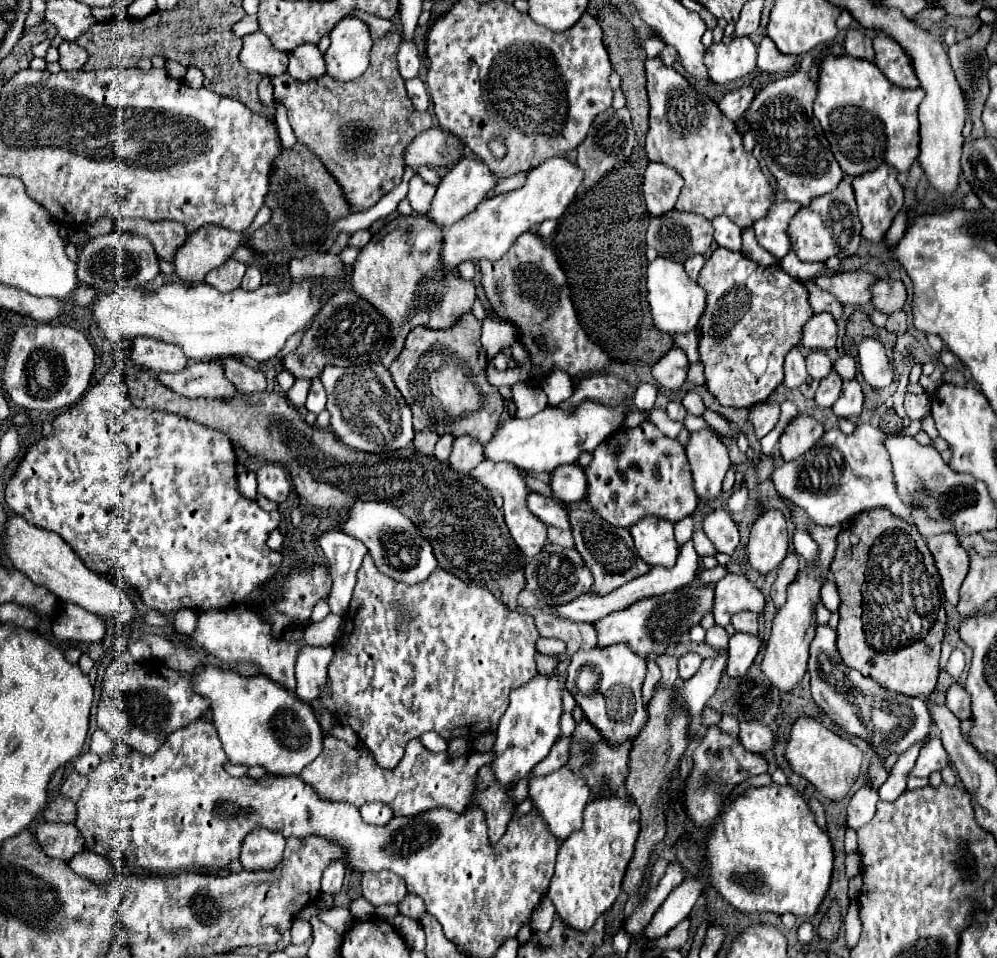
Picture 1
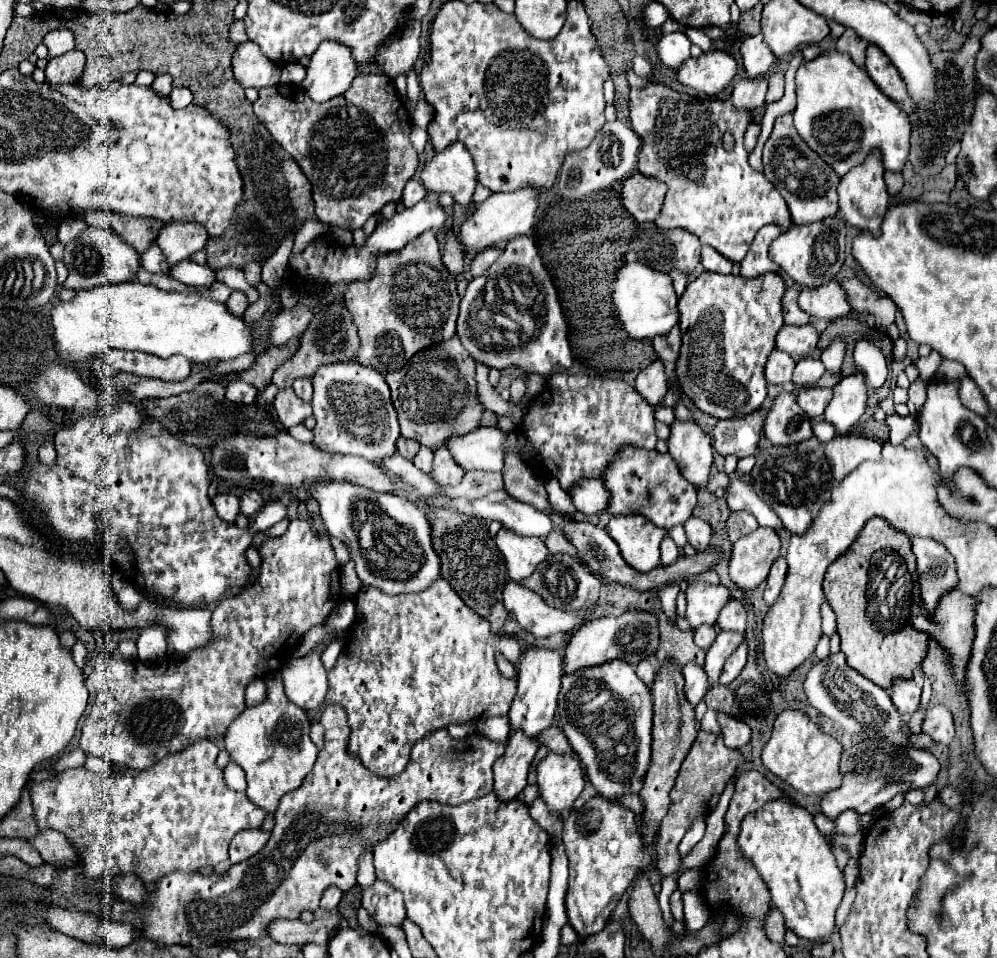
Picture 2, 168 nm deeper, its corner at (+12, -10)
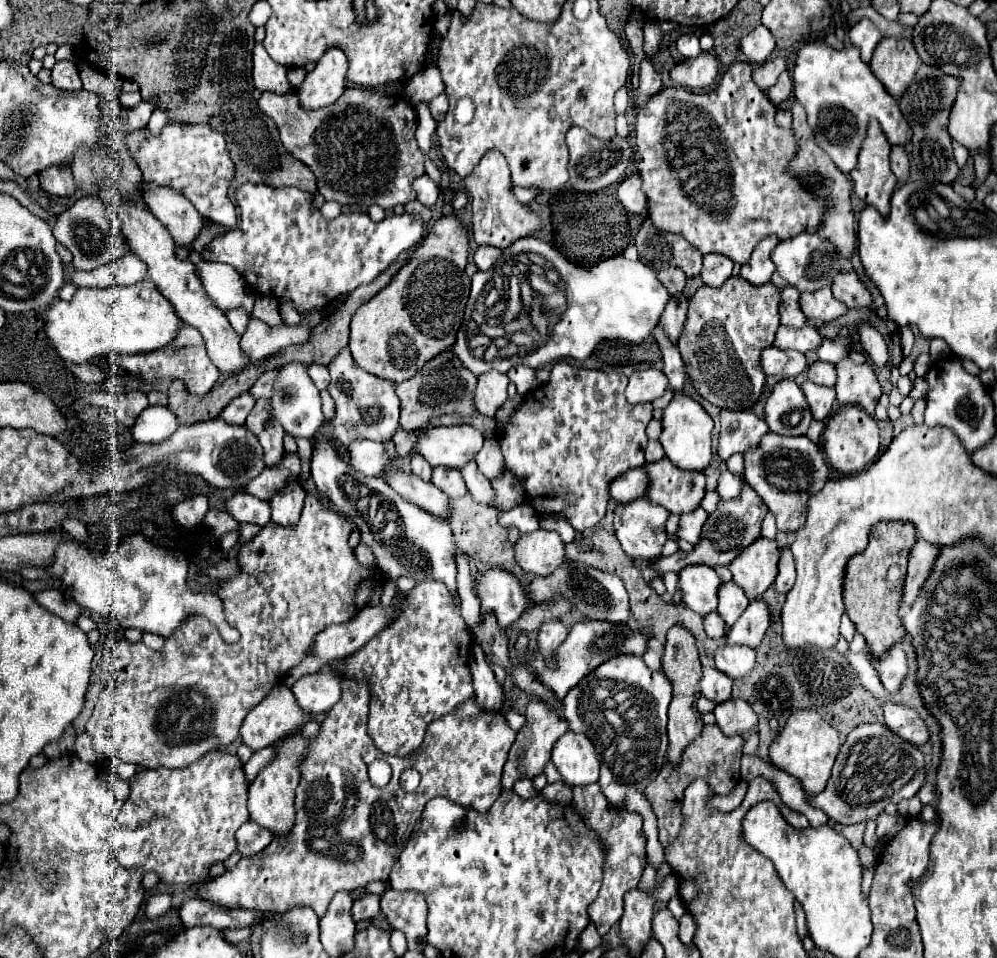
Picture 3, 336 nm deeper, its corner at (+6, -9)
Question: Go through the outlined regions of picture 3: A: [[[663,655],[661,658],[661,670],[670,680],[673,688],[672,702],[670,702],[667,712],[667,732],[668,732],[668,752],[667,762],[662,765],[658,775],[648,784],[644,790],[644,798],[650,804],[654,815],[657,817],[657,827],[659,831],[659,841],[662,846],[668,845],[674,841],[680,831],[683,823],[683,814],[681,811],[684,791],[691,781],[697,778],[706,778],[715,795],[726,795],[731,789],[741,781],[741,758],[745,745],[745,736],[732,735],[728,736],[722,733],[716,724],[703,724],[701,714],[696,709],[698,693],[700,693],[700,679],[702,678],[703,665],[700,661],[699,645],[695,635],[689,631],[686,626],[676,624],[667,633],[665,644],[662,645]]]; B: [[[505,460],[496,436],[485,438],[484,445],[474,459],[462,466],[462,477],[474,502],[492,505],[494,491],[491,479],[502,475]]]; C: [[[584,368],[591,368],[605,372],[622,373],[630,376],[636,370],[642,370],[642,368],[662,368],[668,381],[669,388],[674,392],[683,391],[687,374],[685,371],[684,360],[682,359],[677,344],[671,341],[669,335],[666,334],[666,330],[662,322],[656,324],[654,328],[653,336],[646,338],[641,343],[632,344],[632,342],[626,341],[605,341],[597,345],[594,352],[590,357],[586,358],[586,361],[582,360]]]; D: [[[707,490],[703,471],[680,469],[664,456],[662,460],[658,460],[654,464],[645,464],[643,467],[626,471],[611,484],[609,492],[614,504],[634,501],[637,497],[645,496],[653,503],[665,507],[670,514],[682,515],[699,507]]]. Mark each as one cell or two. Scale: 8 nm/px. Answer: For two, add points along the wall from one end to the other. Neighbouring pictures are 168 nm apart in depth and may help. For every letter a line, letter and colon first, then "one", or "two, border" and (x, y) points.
A: two, border (703, 724), (699, 733), (681, 751), (677, 762), (667, 762)
B: two, border (475, 459), (477, 468), (490, 480)
C: two, border (651, 337), (659, 346), (662, 367)
D: two, border (642, 467), (647, 472), (648, 478), (645, 495)

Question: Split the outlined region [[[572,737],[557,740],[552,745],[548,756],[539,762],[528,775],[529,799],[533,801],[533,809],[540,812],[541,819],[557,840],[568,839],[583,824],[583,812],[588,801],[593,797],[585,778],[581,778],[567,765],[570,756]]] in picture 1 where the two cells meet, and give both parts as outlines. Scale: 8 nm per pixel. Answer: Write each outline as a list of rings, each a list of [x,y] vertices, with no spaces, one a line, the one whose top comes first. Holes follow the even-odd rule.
[[[565,737],[554,742],[548,756],[531,770],[529,779],[546,776],[566,765],[570,756],[571,742],[572,737]]]
[[[566,764],[556,772],[532,778],[529,782],[529,799],[533,801],[533,809],[540,812],[541,819],[545,820],[545,825],[557,840],[566,840],[575,831],[579,831],[585,806],[594,796],[585,778],[581,778]]]

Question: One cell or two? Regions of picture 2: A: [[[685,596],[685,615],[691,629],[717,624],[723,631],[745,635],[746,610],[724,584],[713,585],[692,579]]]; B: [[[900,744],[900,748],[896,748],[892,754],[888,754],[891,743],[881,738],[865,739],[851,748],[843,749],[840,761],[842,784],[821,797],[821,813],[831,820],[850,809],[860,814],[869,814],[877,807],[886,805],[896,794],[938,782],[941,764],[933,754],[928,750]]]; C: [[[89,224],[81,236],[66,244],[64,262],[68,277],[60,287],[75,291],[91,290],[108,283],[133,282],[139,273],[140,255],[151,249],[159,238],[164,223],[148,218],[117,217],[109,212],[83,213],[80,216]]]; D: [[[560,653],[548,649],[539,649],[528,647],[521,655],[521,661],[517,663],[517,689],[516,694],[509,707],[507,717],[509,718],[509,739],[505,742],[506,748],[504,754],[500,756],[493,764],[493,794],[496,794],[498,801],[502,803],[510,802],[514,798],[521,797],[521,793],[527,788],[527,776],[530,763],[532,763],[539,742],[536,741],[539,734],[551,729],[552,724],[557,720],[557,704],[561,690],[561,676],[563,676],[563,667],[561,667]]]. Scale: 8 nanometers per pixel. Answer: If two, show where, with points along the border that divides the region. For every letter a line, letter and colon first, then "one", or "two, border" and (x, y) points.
A: two, border (732, 596), (719, 612), (716, 623)
B: one
C: two, border (89, 226), (96, 226), (98, 228), (108, 227), (140, 254)
D: two, border (510, 733), (520, 731), (525, 737), (535, 740)

